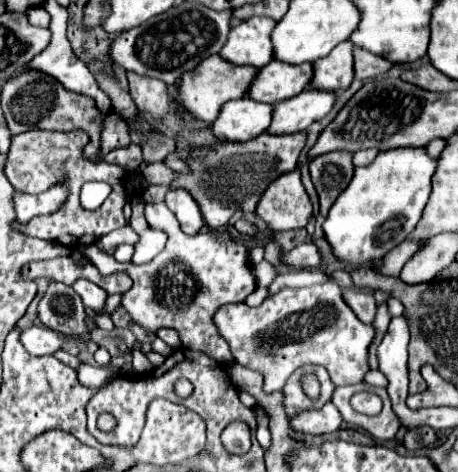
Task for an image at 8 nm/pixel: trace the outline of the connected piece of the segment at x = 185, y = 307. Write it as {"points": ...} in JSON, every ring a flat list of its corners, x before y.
{"points":[[164,202,146,204,146,220,150,228,164,226,162,230,168,234,164,252,160,252,148,264,120,264,112,256,100,252,94,244,84,246,82,250,98,270,122,270,128,272,128,276,134,280,134,286,122,298,122,306,126,306,130,318,136,324,152,332,158,328,174,328,178,330,184,348,208,350,208,354,212,354,218,362,230,364,234,358,228,342,220,336,214,324,214,314,224,304,244,302,256,290,256,278,248,260,248,248,240,242,234,242,228,230,198,232,194,236,184,234,178,226,176,216]]}

